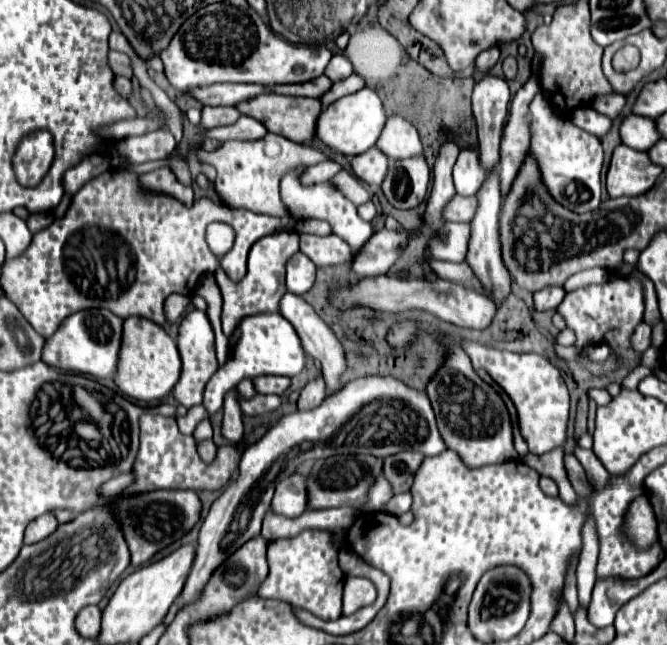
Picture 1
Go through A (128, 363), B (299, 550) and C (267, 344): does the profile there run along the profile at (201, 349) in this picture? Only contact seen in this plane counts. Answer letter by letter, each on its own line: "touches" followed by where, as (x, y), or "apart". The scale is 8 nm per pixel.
A: touches (181, 365)
B: apart
C: touches (206, 383)

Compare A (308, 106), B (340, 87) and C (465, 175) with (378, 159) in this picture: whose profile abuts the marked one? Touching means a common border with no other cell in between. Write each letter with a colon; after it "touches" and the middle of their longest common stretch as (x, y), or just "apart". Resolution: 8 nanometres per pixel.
A: apart
B: apart
C: apart

